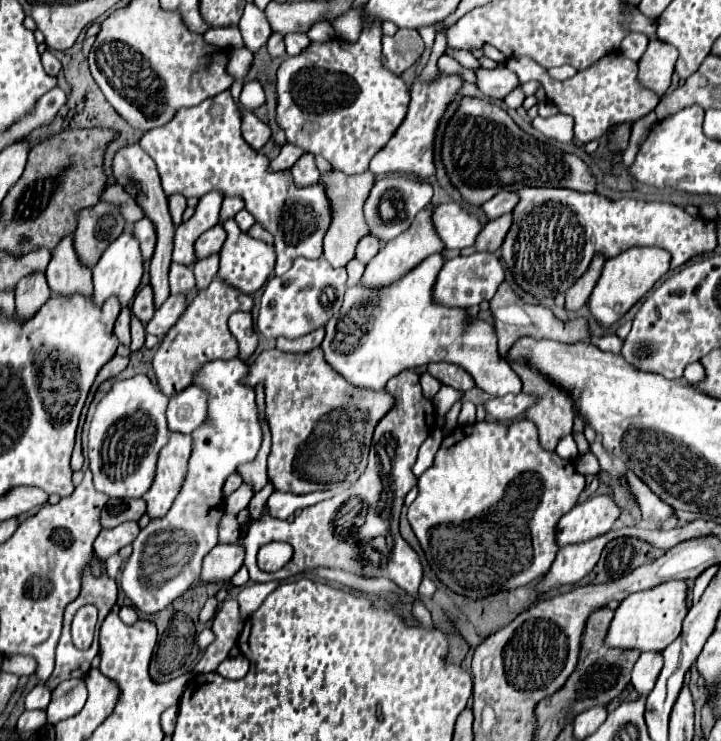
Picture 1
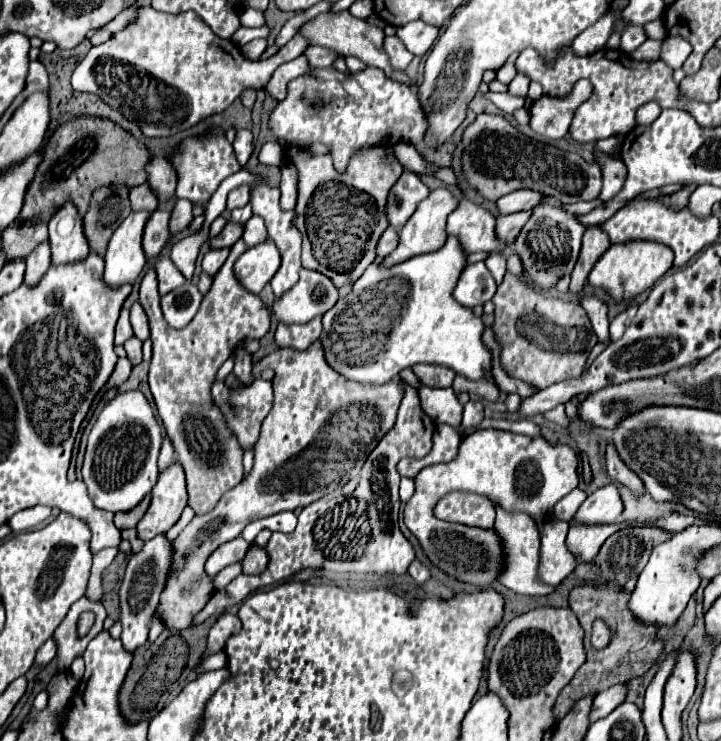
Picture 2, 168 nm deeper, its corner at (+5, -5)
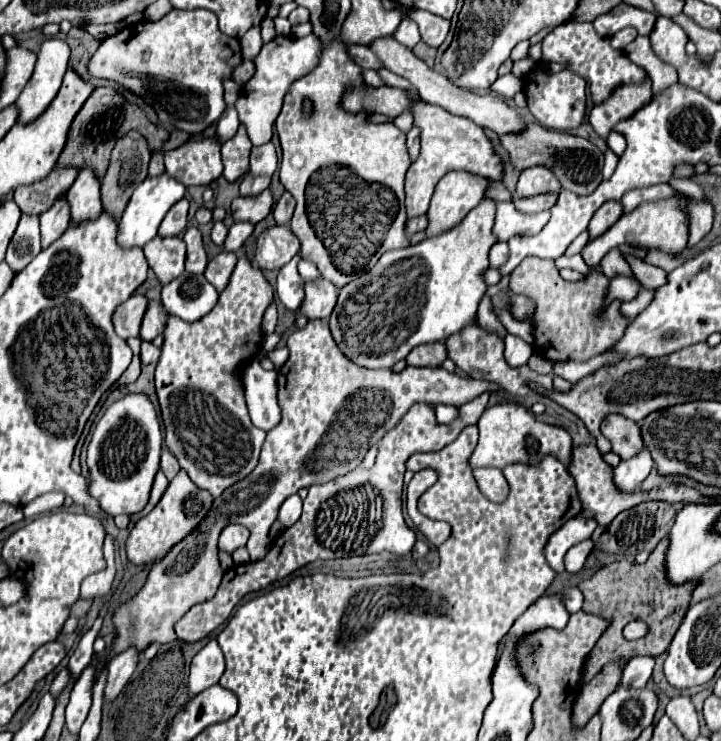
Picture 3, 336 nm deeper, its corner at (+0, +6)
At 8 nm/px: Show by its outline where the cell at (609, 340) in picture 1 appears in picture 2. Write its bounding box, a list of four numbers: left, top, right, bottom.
[580,296,610,342]

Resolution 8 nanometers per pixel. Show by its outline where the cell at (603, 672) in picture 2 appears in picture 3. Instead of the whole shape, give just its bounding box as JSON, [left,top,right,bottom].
[579,537,699,683]

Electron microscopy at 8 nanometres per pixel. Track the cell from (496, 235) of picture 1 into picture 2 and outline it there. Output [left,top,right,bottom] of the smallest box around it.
[496,212,532,240]

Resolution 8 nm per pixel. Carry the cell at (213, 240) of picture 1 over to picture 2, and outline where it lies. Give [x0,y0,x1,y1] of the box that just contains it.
[210,222,244,248]

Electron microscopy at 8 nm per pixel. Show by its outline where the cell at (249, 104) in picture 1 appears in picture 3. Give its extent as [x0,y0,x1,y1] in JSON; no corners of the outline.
[241,27,261,61]

